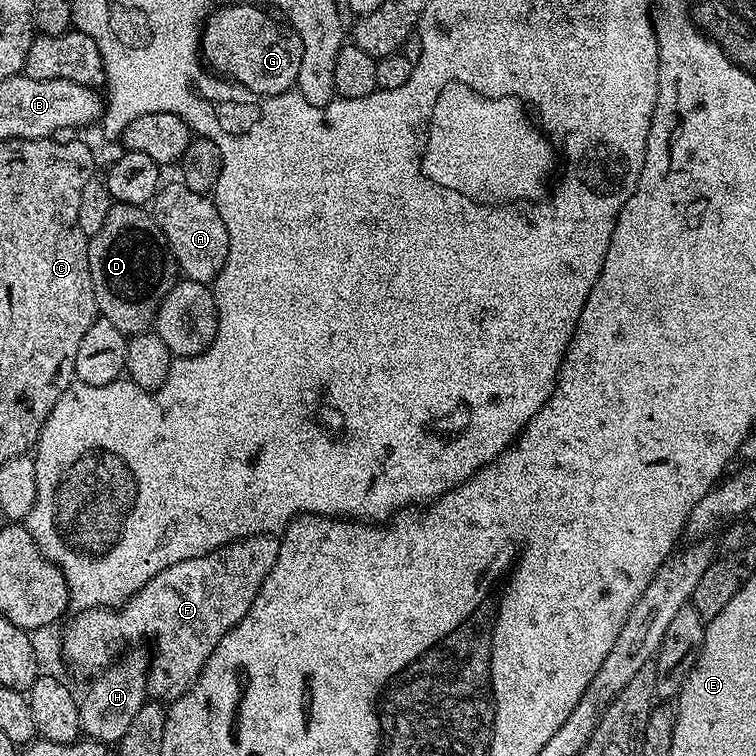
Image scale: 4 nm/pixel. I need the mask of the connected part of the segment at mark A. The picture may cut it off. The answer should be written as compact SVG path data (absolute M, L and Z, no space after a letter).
M182 182L175 183L165 183L154 197L156 222L168 240L168 247L179 271L187 279L211 285L226 262L228 253L226 226L218 214L215 203L205 193L190 190Z

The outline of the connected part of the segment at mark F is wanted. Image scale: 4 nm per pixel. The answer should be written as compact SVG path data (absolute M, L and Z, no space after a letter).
M275 535L247 536L244 540L235 540L205 556L190 558L162 570L142 590L138 590L129 600L116 608L85 608L75 613L76 617L64 628L64 656L72 668L80 672L99 673L116 660L121 651L123 640L128 642L144 642L152 640L151 664L148 670L147 691L157 701L171 702L177 700L191 684L196 683L198 674L206 666L210 654L218 646L218 642L231 630L250 610L266 574L274 570L274 562L278 562L279 539Z

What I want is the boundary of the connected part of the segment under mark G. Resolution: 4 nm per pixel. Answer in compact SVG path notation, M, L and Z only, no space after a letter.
M228 4L209 15L200 33L203 63L213 73L263 96L289 91L296 83L302 62L302 42L298 34L268 12L252 4Z

